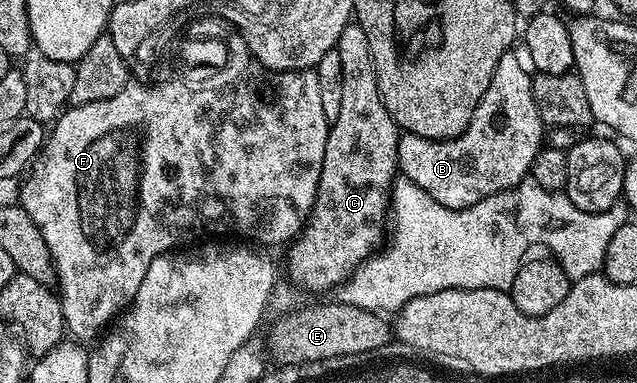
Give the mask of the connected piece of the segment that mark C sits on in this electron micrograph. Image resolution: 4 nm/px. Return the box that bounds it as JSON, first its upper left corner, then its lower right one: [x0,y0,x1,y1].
[289,23,401,293]

